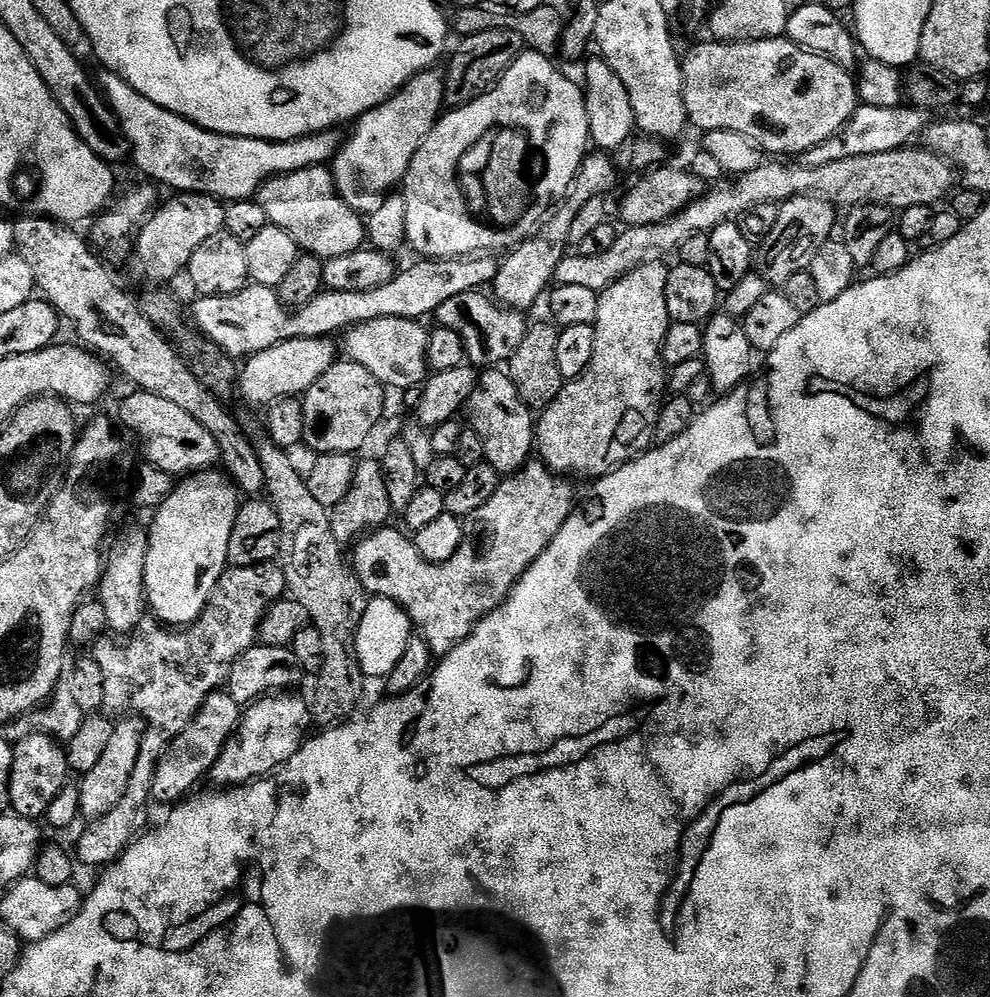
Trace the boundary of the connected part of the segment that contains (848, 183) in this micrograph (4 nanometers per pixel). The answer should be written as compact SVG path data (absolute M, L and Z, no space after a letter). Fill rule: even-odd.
M923 146L899 148L886 154L862 154L859 158L842 158L842 162L830 162L826 166L813 168L803 162L765 162L745 176L735 177L729 188L720 188L717 192L705 191L703 196L693 200L688 207L669 220L663 220L661 224L647 224L641 228L625 227L617 235L614 246L610 246L610 250L605 250L602 254L565 254L562 262L558 262L558 270L554 270L554 281L562 286L587 286L589 290L605 292L629 270L660 254L656 252L675 253L680 244L686 242L686 238L703 232L709 233L719 224L735 221L757 204L779 206L795 196L811 194L844 210L857 208L860 204L881 204L893 210L903 210L910 206L936 206L944 195L947 197L953 191L952 183L955 180L957 183L958 176L953 165L937 152L930 152Z

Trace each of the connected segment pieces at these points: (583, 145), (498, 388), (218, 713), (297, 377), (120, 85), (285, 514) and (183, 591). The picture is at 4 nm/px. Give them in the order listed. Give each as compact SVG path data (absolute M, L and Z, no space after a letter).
M523 52L495 85L478 99L461 108L445 111L422 142L418 154L414 154L414 162L410 162L410 170L402 185L402 215L407 243L414 251L420 252L416 254L421 257L454 260L477 254L504 254L516 247L518 237L512 233L514 231L479 224L480 220L469 212L460 192L458 173L462 156L493 130L520 129L527 133L533 149L544 151L548 169L540 180L542 203L555 205L574 182L590 151L584 88L577 81L576 85L570 77L563 76L549 57L536 52Z
M484 370L479 373L474 394L470 394L466 405L468 412L467 423L482 438L484 447L484 459L495 472L511 474L523 468L528 463L534 452L536 442L536 424L534 423L533 409L525 404L523 398L518 394L512 377L504 370Z
M226 690L211 692L196 717L190 722L190 726L186 726L186 730L182 730L182 734L178 734L178 738L174 738L174 742L170 742L170 746L162 754L154 770L152 800L155 803L175 806L185 799L195 789L192 787L203 776L205 779L211 773L214 762L218 762L226 742L233 739L241 715L241 704L234 702L229 692Z
M302 338L301 340L284 340L270 350L262 350L247 357L245 366L238 376L238 392L244 395L248 404L271 406L277 400L300 398L307 392L326 370L330 370L338 360L338 348L328 338Z
M107 70L101 71L98 87L108 106L116 116L124 137L128 140L130 160L136 163L136 168L144 176L149 176L157 185L165 184L176 194L185 192L199 192L201 196L215 196L221 202L235 202L238 200L251 201L260 191L266 180L273 176L285 176L298 170L318 168L331 165L332 160L340 153L342 136L339 131L315 132L297 140L259 140L245 136L223 136L205 128L191 124L186 118L150 102L134 86L130 86L122 77Z
M271 442L256 444L258 462L262 464L262 474L266 474L264 483L267 497L275 508L280 519L280 554L278 563L284 571L288 583L287 591L291 599L302 602L309 621L322 634L322 666L315 677L316 685L310 695L312 719L320 726L332 726L345 718L351 717L361 707L360 699L364 696L366 677L360 669L358 650L356 649L356 631L362 622L362 614L366 614L366 606L370 599L365 592L362 582L357 578L355 571L346 563L345 549L337 542L332 533L332 518L329 509L322 506L322 502L310 495L307 479L296 469L285 449Z
M209 470L192 474L177 483L159 508L155 509L148 532L148 553L144 571L146 604L151 615L164 626L187 626L202 614L218 581L229 567L230 534L242 503L241 493L223 471Z

